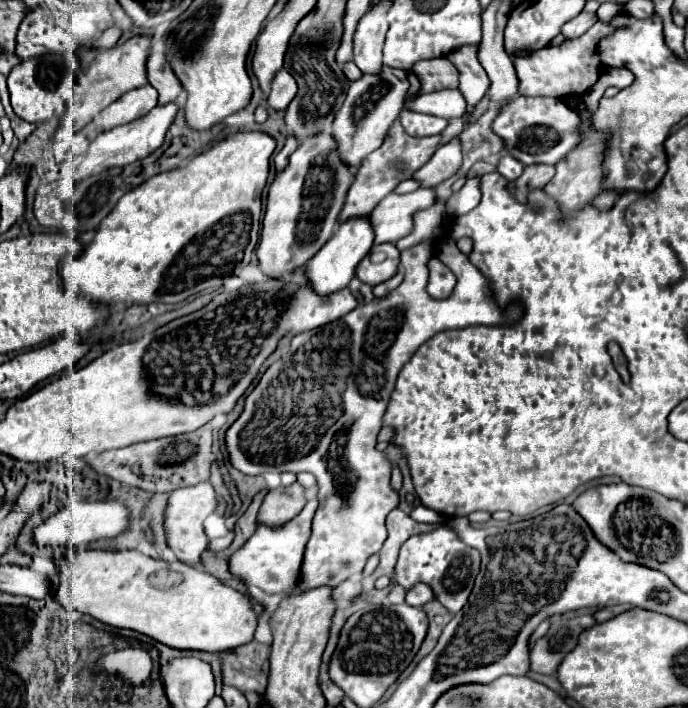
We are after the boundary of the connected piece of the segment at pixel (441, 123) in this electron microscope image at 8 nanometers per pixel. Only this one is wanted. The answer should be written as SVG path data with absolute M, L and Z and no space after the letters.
M402 109L400 121L404 123L404 129L408 131L408 135L416 135L416 137L428 137L428 135L442 133L444 127L450 123L450 119L442 119L442 117L434 117L434 115L422 115L422 113L412 113L408 109Z

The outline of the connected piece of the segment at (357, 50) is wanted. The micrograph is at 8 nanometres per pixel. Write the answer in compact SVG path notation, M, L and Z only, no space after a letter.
M378 3L360 19L354 35L354 63L362 73L378 75L384 67L382 63L382 45L388 31L386 13L390 3Z

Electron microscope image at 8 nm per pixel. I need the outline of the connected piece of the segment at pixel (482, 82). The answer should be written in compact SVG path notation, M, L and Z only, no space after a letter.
M464 45L448 55L460 73L460 93L466 99L466 111L462 117L470 117L478 101L488 91L488 75L478 61L478 45Z

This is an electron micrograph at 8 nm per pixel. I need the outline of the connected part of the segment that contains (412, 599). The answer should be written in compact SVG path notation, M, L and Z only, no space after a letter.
M416 585L412 591L406 593L406 603L408 605L414 605L414 607L422 607L422 605L426 605L432 599L434 599L432 589L430 587L424 587L424 585Z

